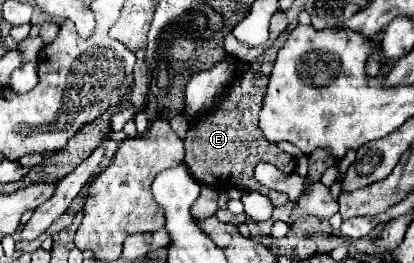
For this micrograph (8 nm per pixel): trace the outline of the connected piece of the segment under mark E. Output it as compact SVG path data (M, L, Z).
M248 69L242 77L234 79L220 105L208 115L204 115L202 119L190 123L184 141L186 147L184 163L190 169L190 173L204 185L212 185L216 189L240 187L244 191L260 191L272 201L274 207L284 207L290 203L288 195L280 191L272 191L254 179L254 167L260 161L268 161L276 165L282 173L292 173L296 169L296 159L280 151L276 143L264 139L260 131L258 113L262 109L262 101L266 93L266 81L268 81L266 77L256 77L252 69Z

